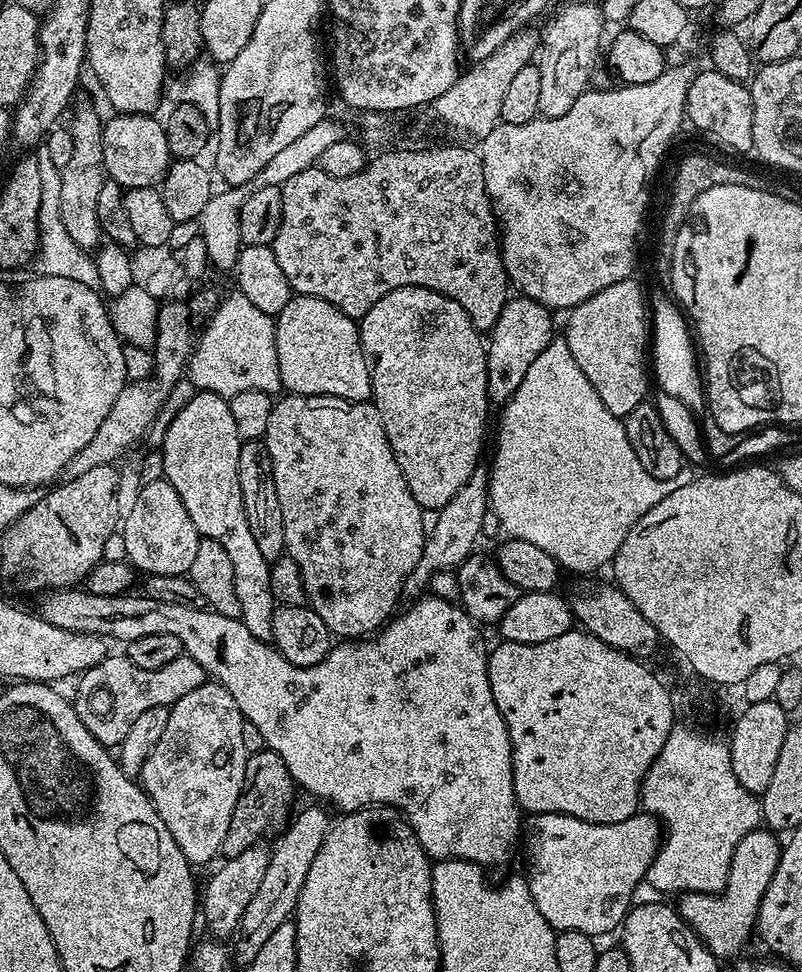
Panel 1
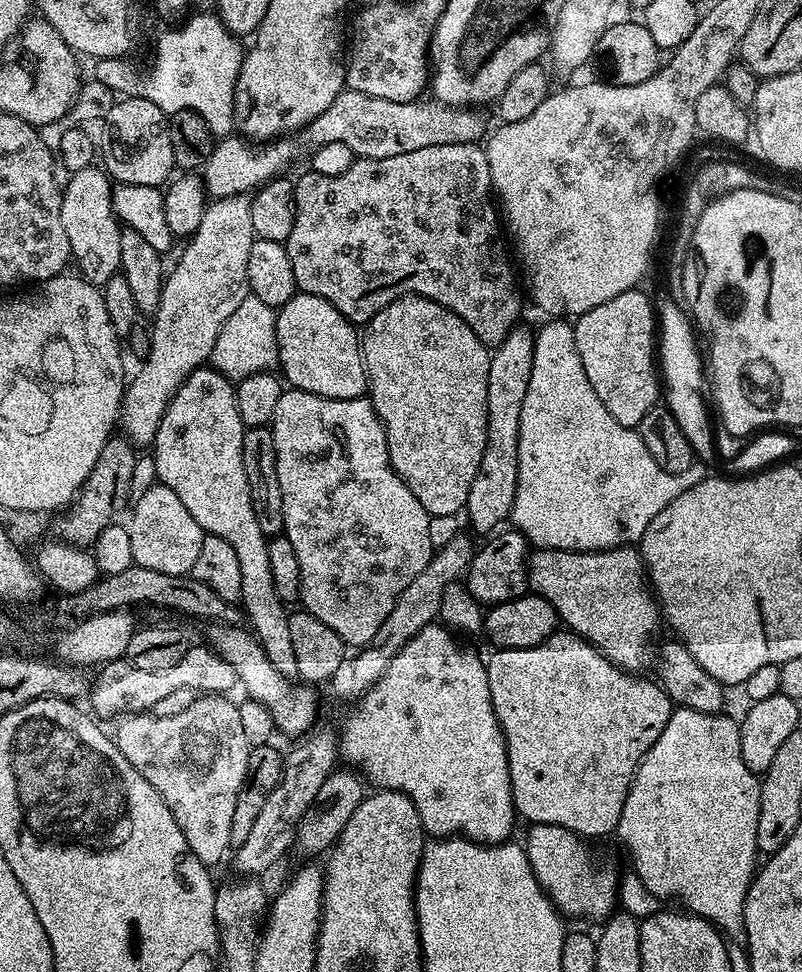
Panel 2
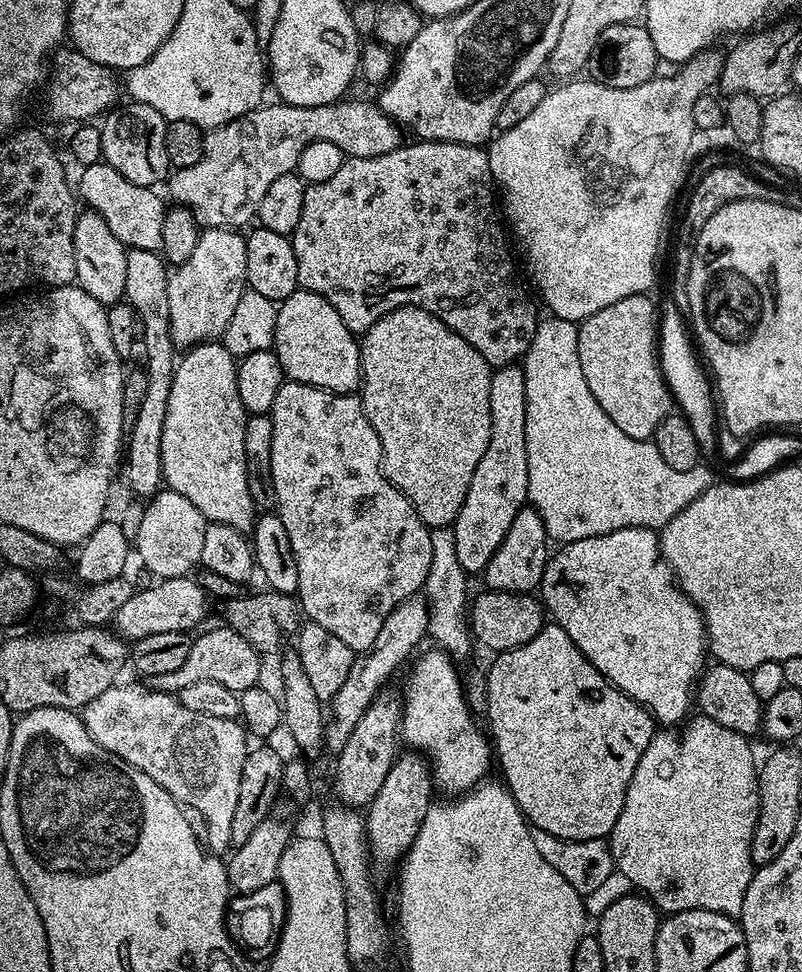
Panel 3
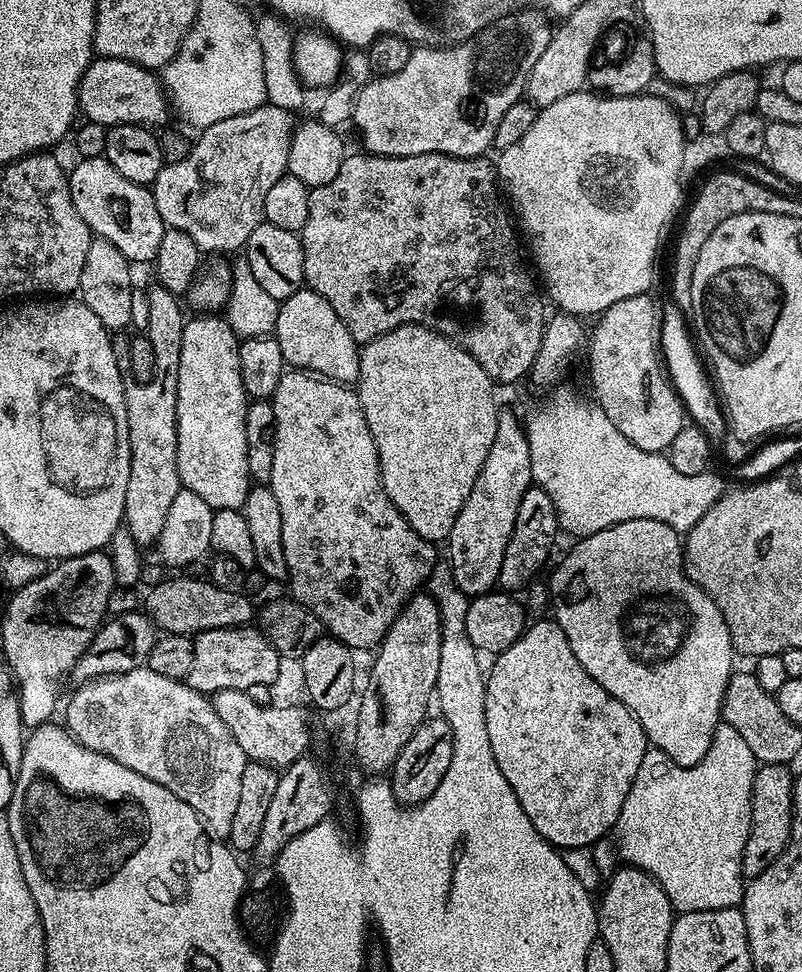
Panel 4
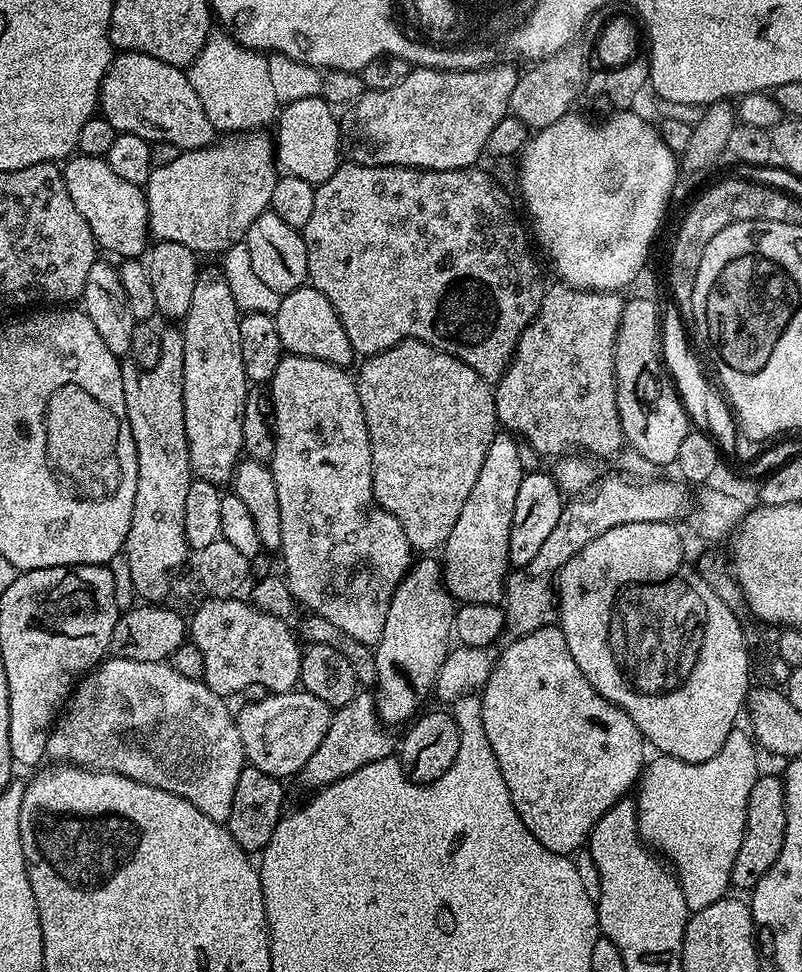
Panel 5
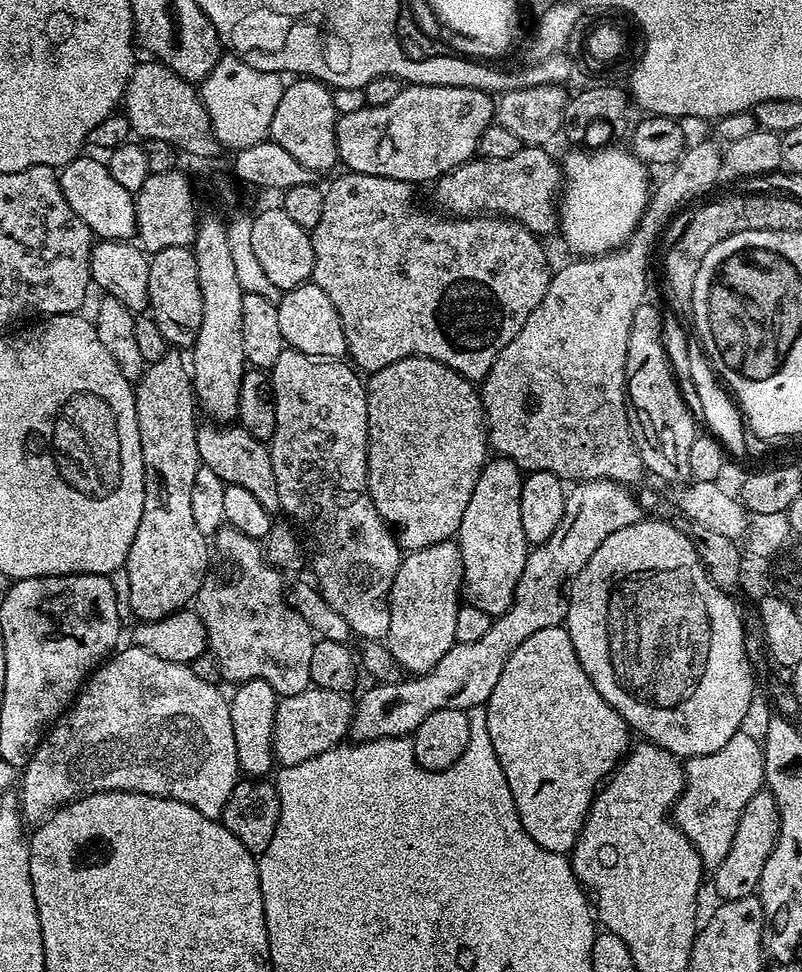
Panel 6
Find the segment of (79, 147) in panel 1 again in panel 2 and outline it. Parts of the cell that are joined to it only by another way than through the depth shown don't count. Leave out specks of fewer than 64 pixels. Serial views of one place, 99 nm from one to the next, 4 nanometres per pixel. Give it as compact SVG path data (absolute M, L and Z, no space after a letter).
M93 166L83 168L71 173L62 188L62 230L66 230L66 238L70 242L72 260L77 264L79 275L94 285L102 286L110 282L120 272L120 259L122 258L122 242L120 229L122 227L116 219L116 211L112 205L113 181L103 167Z

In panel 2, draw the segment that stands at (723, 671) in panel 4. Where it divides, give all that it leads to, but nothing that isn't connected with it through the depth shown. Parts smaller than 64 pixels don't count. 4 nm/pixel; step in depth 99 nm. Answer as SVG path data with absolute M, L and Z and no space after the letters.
M621 546L618 548L607 548L604 552L567 552L566 550L550 550L549 548L536 548L528 557L528 586L535 595L541 596L550 606L554 606L559 623L569 632L575 632L576 635L593 644L598 651L607 658L610 663L616 664L619 668L633 674L639 673L640 668L644 668L653 663L654 660L654 643L652 639L656 636L660 624L662 628L662 613L656 603L656 597L646 579L644 571L644 561L640 559L639 551L632 546Z

